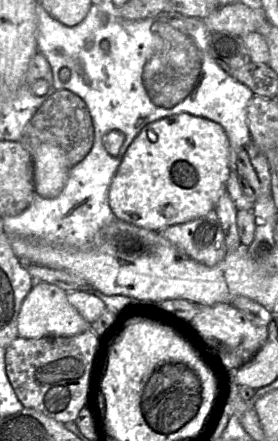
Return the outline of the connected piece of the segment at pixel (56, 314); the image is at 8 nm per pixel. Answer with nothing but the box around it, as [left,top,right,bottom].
[18,281,90,339]

